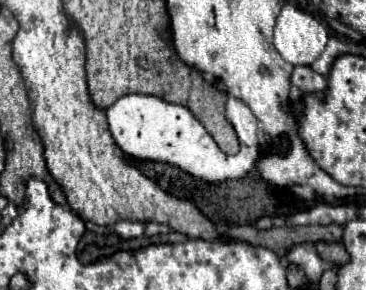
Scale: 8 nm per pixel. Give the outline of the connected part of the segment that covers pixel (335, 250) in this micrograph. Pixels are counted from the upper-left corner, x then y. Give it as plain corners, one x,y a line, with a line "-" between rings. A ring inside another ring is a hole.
318,242
316,244
316,252
322,260
330,262
330,264
336,264
336,266
342,266
350,260
350,256
344,252
344,258
342,258
342,250
344,246
342,244
326,244
326,242

